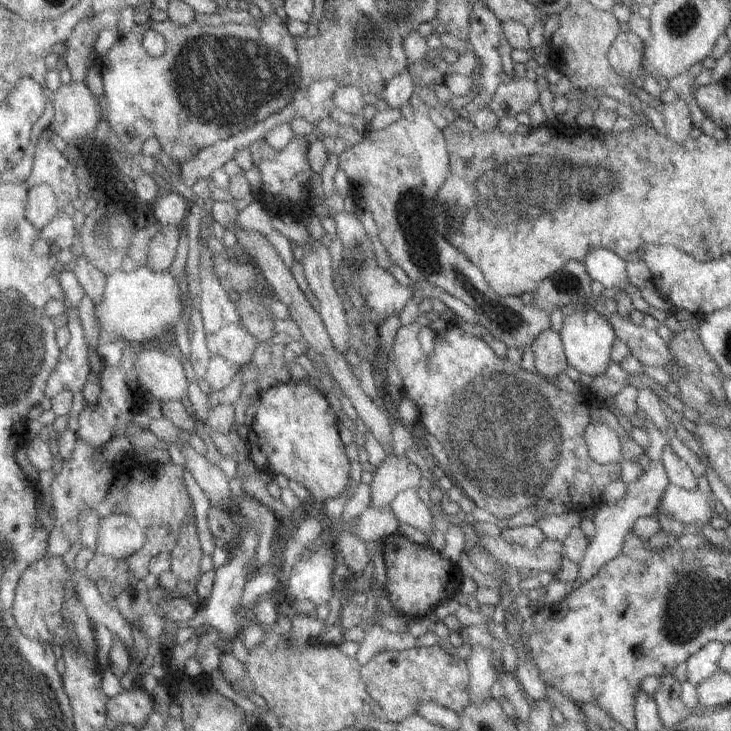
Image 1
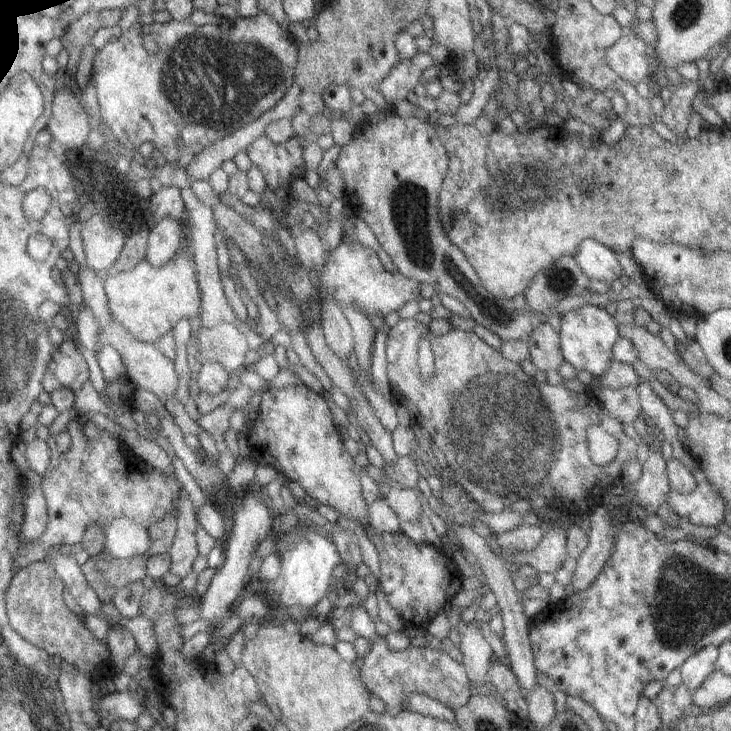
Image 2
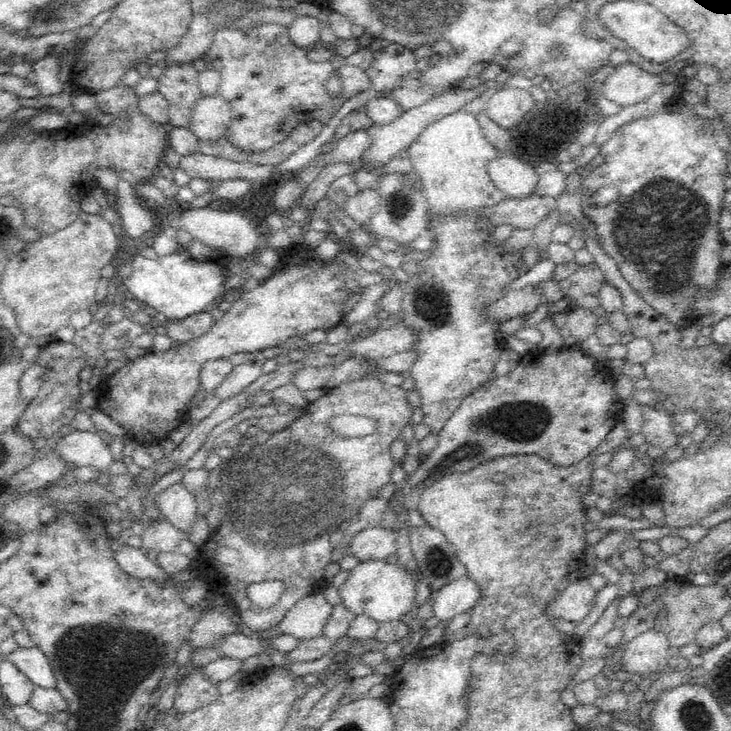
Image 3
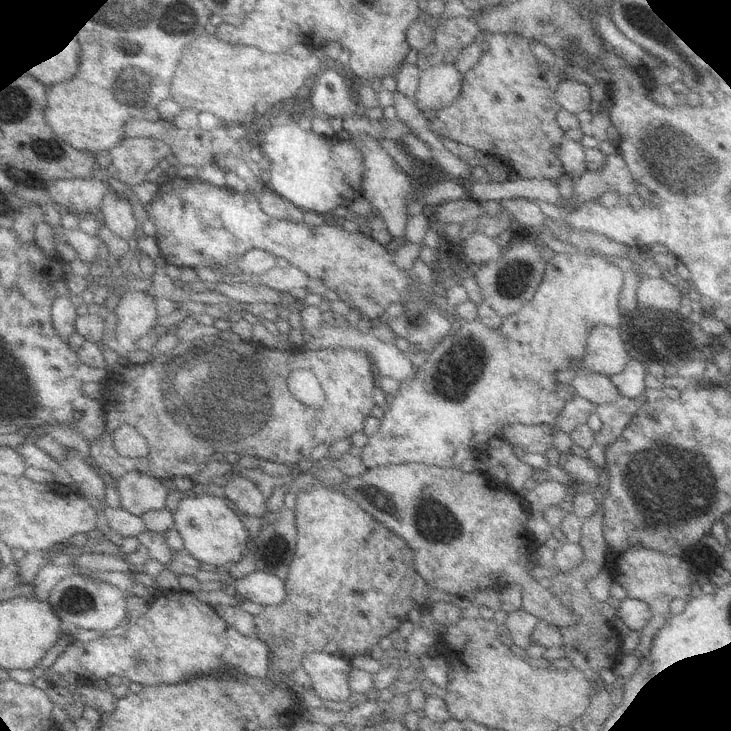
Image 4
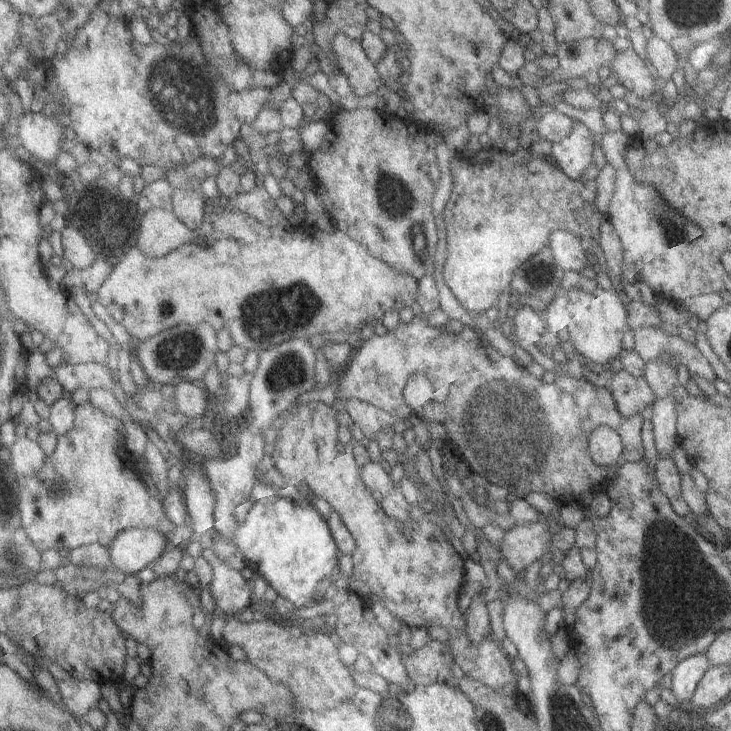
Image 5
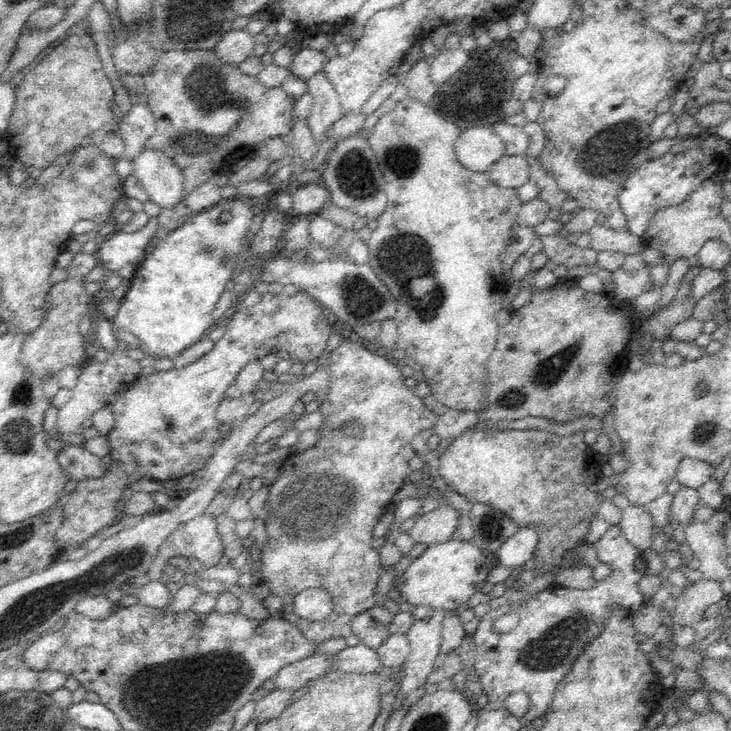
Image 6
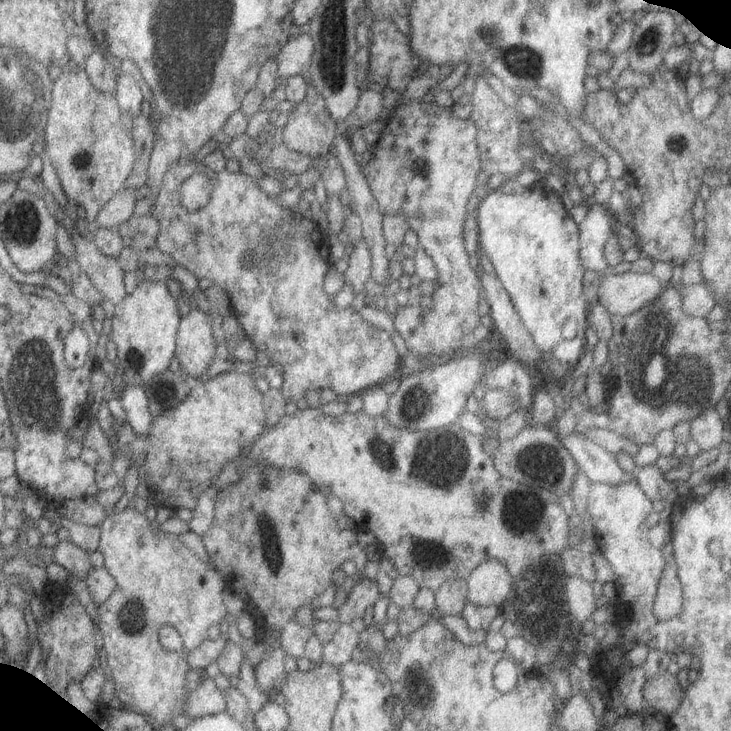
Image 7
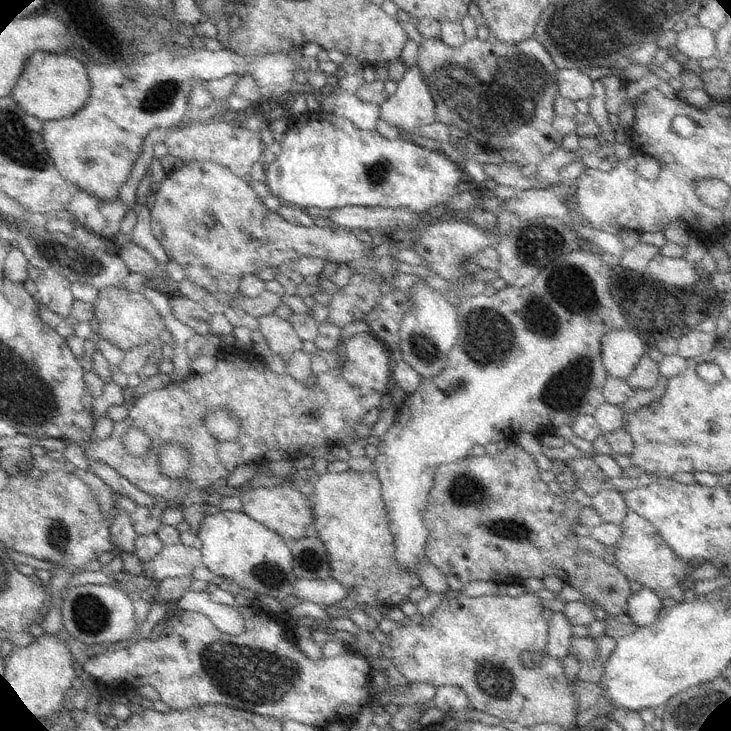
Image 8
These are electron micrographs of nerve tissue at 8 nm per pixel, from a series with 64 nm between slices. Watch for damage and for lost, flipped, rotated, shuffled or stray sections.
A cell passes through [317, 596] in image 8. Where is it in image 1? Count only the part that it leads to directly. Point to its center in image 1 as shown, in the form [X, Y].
[604, 266]

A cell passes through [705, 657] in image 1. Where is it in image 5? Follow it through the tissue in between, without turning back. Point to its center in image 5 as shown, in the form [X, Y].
[686, 676]

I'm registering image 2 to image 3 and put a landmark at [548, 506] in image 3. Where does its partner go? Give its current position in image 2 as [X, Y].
[490, 172]

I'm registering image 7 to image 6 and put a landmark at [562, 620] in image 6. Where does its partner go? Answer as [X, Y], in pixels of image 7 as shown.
[45, 395]

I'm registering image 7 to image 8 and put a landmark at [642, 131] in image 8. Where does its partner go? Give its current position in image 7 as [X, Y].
[696, 514]

